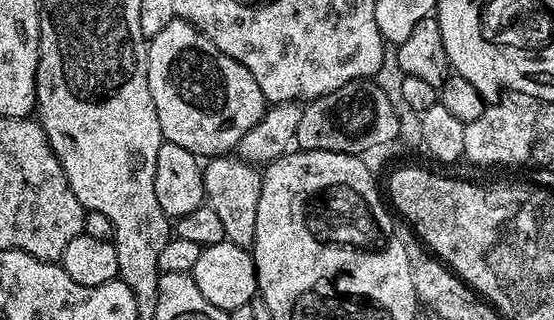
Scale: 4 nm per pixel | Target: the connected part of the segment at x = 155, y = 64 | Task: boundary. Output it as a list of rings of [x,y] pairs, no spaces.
[[[175,17],[168,24],[167,28],[162,29],[154,39],[149,40],[146,64],[148,65],[148,89],[152,89],[152,101],[156,105],[156,117],[160,117],[160,129],[162,130],[163,140],[167,143],[180,145],[180,149],[188,149],[193,155],[213,157],[233,152],[237,148],[238,142],[262,120],[262,114],[266,112],[268,106],[266,98],[260,89],[260,85],[256,85],[252,73],[248,73],[248,69],[244,69],[244,65],[240,65],[240,61],[228,57],[228,53],[216,49],[216,45],[212,45],[212,41],[204,32],[198,31],[184,19]]]

